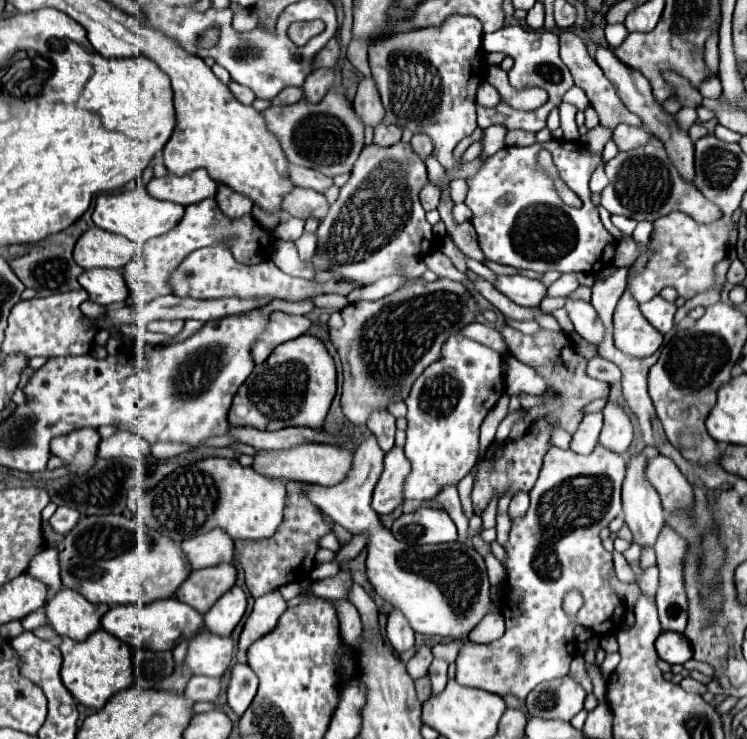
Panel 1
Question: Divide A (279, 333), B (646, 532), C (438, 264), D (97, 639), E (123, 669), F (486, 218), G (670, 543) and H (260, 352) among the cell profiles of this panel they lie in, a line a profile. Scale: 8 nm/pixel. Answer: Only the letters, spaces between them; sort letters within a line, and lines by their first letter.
A H
B
C
D E
F
G

